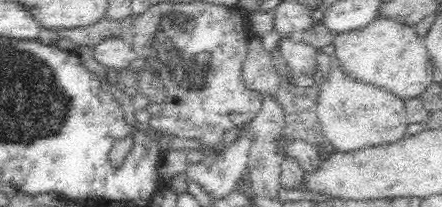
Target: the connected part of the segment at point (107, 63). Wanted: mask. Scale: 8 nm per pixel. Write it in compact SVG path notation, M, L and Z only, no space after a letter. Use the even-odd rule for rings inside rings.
M109 37L94 47L97 64L116 70L139 65L138 54L119 37Z

